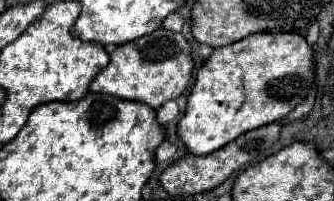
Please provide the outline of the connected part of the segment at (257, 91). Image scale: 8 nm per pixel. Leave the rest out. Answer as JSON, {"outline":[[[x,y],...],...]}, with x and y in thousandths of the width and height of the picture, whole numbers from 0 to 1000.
{"outline":[[[769,164],[746,174],[698,224],[656,234],[632,284],[596,333],[584,423],[560,473],[554,572],[530,612],[530,672],[542,682],[554,741],[578,771],[626,771],[668,721],[692,711],[716,672],[805,622],[859,562],[871,562],[919,473],[919,433],[937,413],[937,244],[919,224],[913,184],[889,164]]]}

